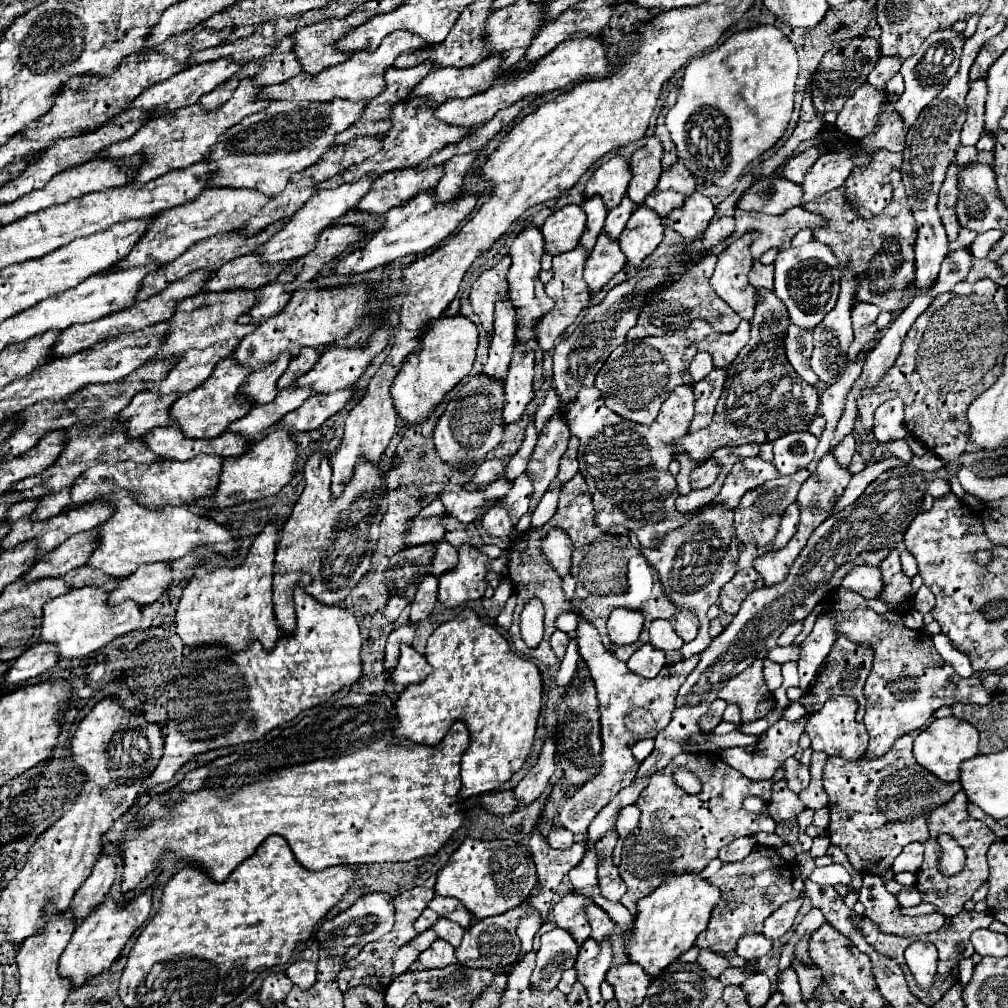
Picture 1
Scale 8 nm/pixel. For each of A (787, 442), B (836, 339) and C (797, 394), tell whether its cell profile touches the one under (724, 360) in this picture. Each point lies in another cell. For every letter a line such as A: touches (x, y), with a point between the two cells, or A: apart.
A: apart
B: apart
C: touches (743, 346)

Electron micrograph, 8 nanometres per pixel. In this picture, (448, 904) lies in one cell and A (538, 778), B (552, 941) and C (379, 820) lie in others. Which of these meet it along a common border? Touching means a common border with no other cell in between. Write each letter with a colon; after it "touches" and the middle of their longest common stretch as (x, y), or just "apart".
A: apart
B: apart
C: apart

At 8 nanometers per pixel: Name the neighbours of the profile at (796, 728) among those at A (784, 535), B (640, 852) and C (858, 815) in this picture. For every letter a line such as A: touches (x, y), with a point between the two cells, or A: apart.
A: apart
B: touches (741, 772)
C: apart

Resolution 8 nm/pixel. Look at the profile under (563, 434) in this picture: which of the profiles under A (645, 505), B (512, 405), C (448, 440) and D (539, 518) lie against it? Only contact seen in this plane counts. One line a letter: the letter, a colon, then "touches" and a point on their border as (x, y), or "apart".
A: touches (567, 422)
B: apart
C: apart
D: touches (544, 493)

